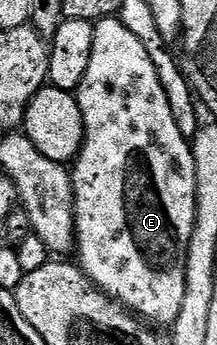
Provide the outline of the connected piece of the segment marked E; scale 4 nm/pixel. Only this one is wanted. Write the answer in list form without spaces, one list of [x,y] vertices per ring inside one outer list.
[[[119,17],[102,18],[94,25],[94,48],[90,52],[90,68],[86,68],[86,76],[82,76],[82,84],[74,92],[76,103],[80,106],[84,121],[84,143],[71,167],[72,203],[76,206],[76,244],[74,247],[78,265],[85,277],[96,286],[101,293],[112,298],[113,301],[124,306],[125,309],[139,316],[145,323],[155,324],[157,327],[168,328],[176,321],[178,312],[182,310],[182,296],[186,290],[186,256],[192,229],[196,223],[196,169],[194,156],[189,139],[179,130],[170,110],[170,102],[162,84],[159,83],[158,72],[154,63],[147,55],[142,41],[138,40],[121,22]]]

